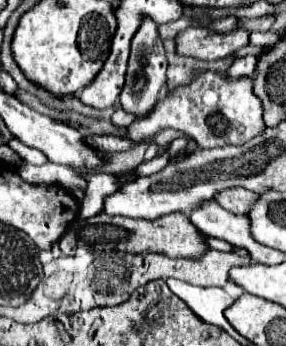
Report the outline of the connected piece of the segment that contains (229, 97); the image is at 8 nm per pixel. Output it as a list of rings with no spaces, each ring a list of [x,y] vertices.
[[[199,72],[195,82],[189,86],[179,86],[179,90],[171,94],[163,94],[151,114],[147,118],[135,120],[127,126],[125,138],[131,142],[143,142],[159,128],[177,128],[199,148],[217,148],[227,144],[245,144],[251,138],[263,134],[265,124],[261,118],[263,108],[259,106],[259,98],[255,98],[251,90],[251,78],[227,80],[215,72]]]

